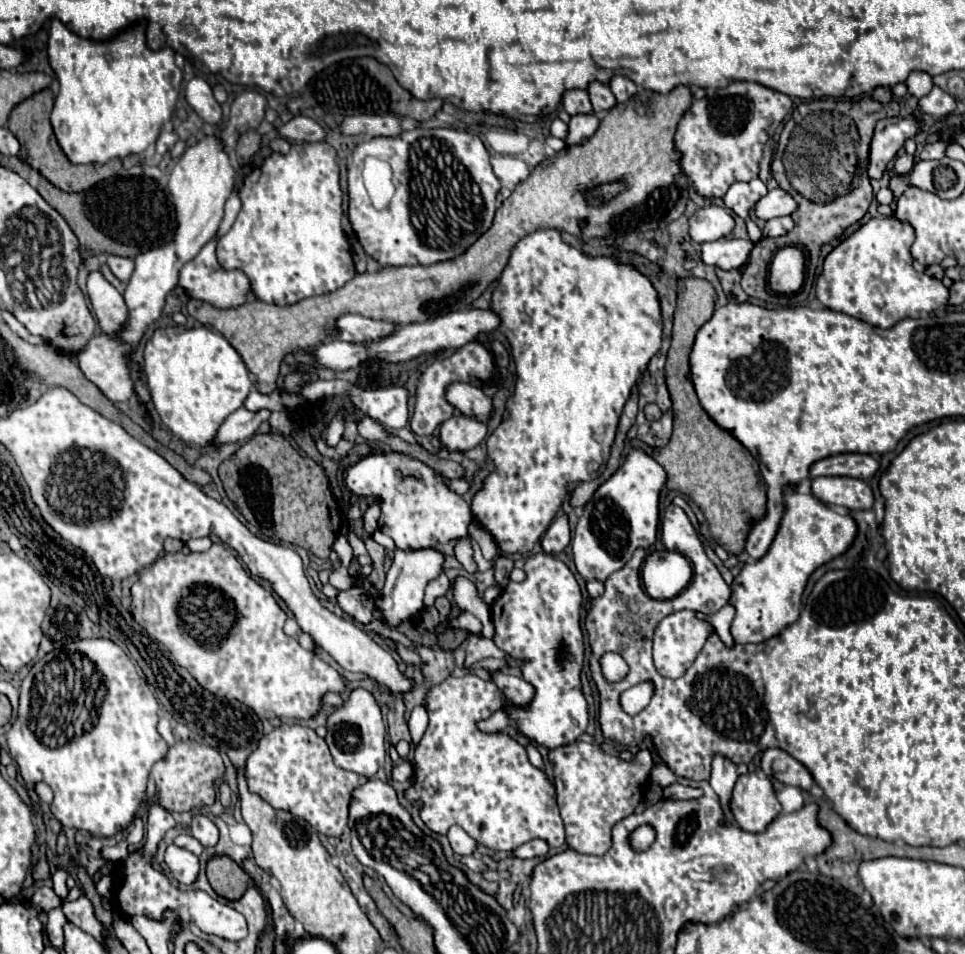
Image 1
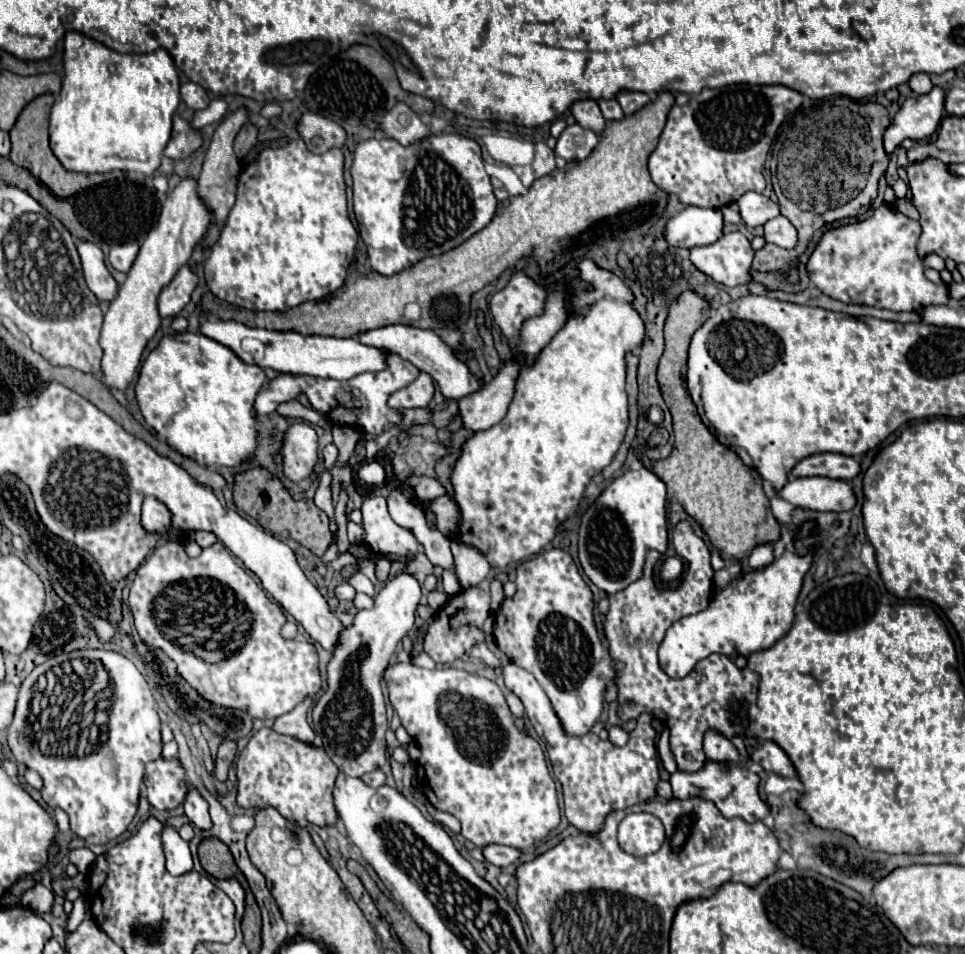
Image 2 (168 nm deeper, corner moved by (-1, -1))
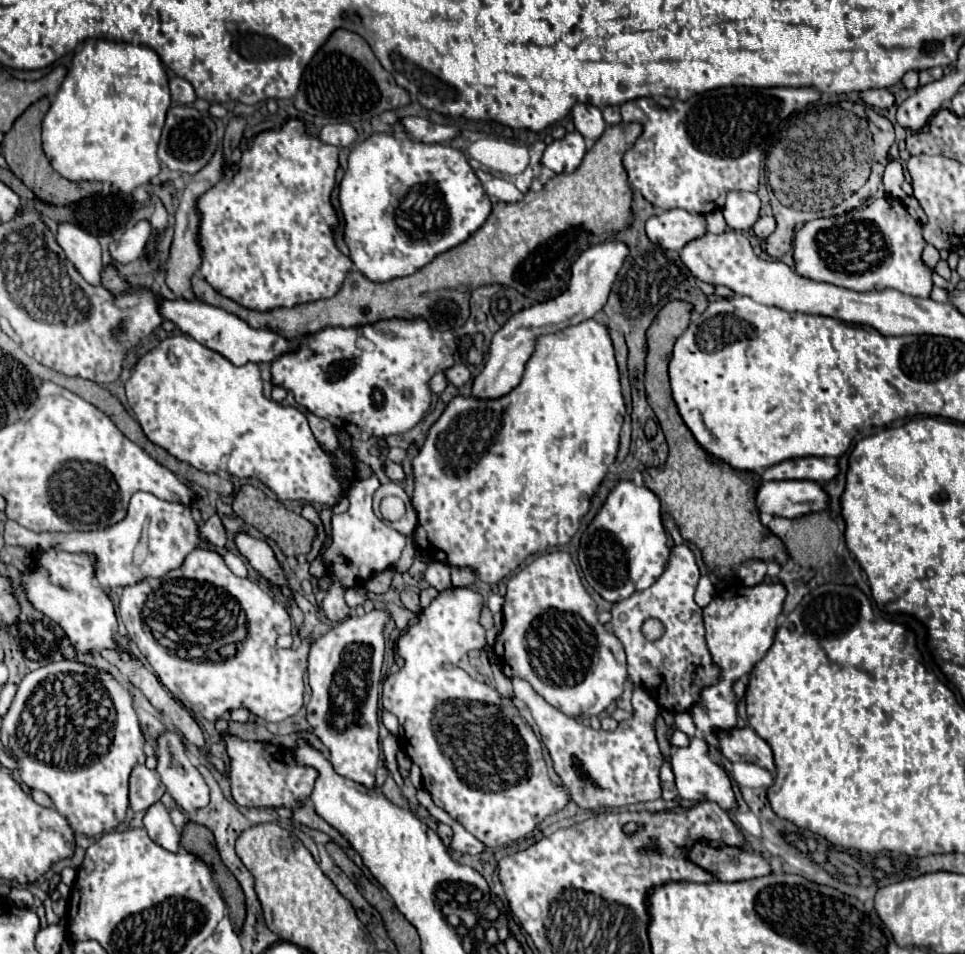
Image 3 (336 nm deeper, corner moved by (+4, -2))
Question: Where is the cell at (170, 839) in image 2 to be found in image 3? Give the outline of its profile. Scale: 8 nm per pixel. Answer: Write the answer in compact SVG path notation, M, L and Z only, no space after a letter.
M159 801L159 803L153 803L145 817L143 817L143 827L147 831L147 835L161 847L165 847L167 851L175 853L179 851L179 831L175 829L175 825L171 823L171 817L169 817L169 811L165 809L165 805Z

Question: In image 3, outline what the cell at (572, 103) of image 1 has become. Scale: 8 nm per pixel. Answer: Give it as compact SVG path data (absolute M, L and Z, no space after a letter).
M575 105L573 107L573 123L577 127L577 131L583 135L583 137L589 137L589 139L599 139L607 127L603 115L601 115L601 109L595 107L595 105Z

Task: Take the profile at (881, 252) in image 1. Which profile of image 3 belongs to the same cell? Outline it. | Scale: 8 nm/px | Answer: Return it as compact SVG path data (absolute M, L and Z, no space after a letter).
M881 197L863 209L853 209L849 213L807 221L795 233L793 259L795 259L795 271L813 281L831 283L831 285L845 287L859 293L897 289L913 297L929 297L931 287L933 287L933 281L931 281L933 269L927 267L921 259L923 247L925 247L925 239L921 233L921 223L917 223L907 213L907 207L899 199Z

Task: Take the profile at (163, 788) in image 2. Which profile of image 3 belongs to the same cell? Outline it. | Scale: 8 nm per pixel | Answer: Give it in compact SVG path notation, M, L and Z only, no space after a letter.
M137 765L131 771L129 805L131 805L133 811L149 809L155 801L161 799L163 793L165 793L165 787L163 787L157 771L147 769L145 765Z

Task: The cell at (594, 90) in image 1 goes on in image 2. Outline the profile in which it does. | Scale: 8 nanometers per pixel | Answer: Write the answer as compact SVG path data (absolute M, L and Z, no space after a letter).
M614 98L612 100L598 100L598 106L600 106L606 120L620 120L624 116L620 104Z

